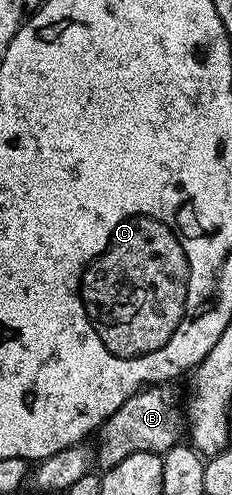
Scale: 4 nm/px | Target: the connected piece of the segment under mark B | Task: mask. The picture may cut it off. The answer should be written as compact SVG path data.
M151 385L138 391L112 417L102 424L97 432L96 463L102 469L120 465L124 457L132 457L132 453L156 453L165 455L172 448L179 446L184 435L184 415L180 410L180 399L174 396L173 386Z

